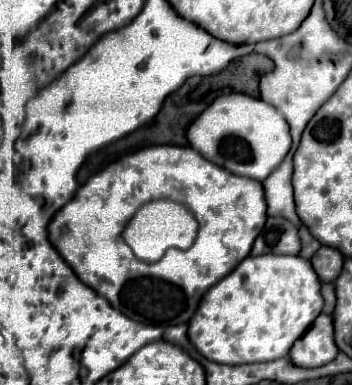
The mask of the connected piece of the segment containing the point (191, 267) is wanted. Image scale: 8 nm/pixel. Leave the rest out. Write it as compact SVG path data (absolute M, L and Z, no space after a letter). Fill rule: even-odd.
M151 145L135 153L129 153L109 163L99 173L91 175L89 181L83 187L79 187L71 203L67 203L67 207L61 207L55 213L55 219L51 219L49 223L49 235L51 243L55 243L55 249L59 251L59 255L63 255L63 259L69 263L75 275L91 289L95 289L99 295L103 295L115 309L123 311L127 317L135 321L167 327L191 321L199 307L201 297L251 253L253 241L263 229L265 219L267 219L265 189L259 181L233 175L231 171L219 167L217 163L207 161L193 147ZM167 193L175 193L175 201L185 203L185 207L197 219L199 223L197 239L185 251L171 249L159 261L145 263L133 255L131 247L123 241L121 233L141 205L153 199L165 199Z

